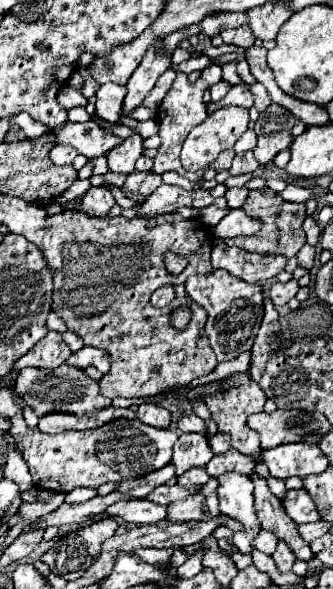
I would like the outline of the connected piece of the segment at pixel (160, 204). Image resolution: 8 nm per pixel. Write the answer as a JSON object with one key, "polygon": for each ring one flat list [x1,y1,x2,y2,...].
{"polygon":[[162,183,142,205,138,215,160,215,178,211,182,207,208,207,216,197,222,197,226,193,226,185,216,185,214,189,198,189,198,191,186,191,178,185,166,185]]}

